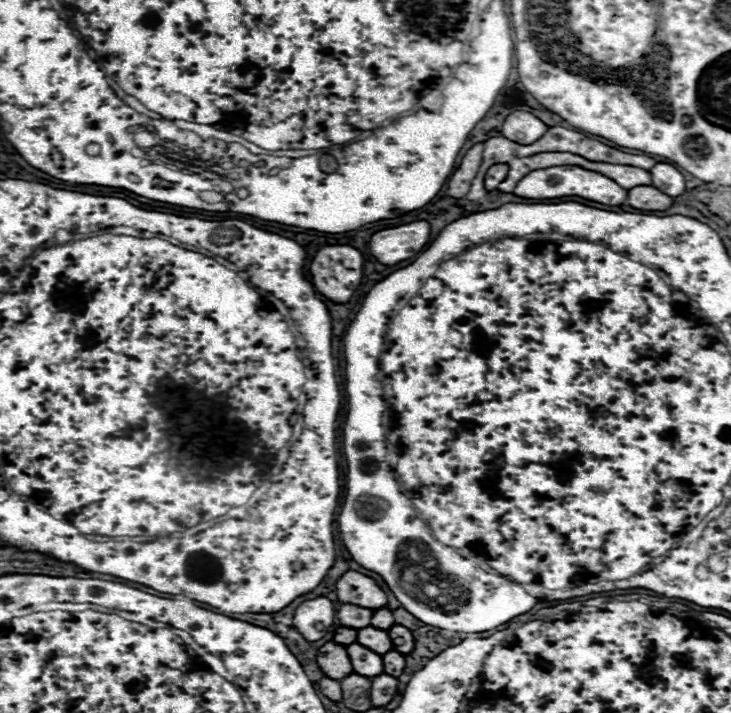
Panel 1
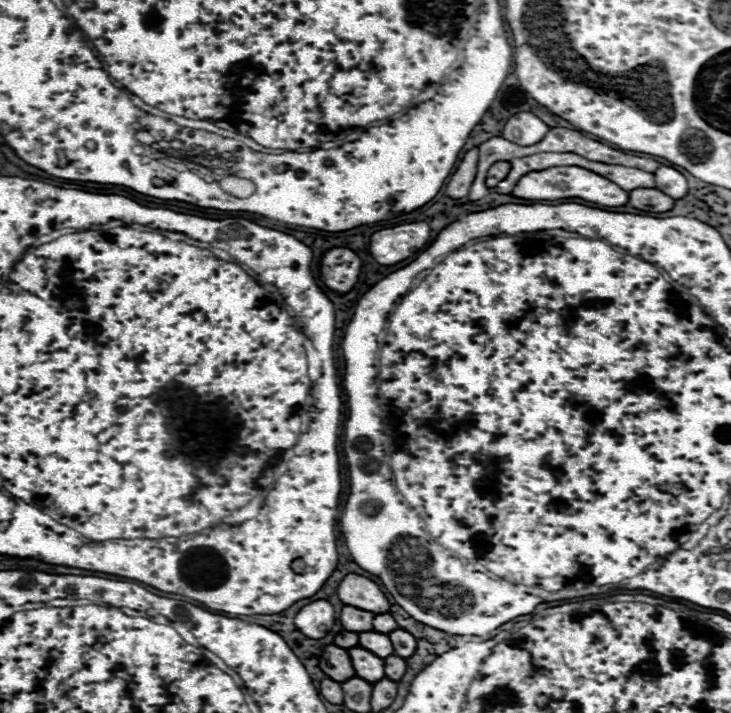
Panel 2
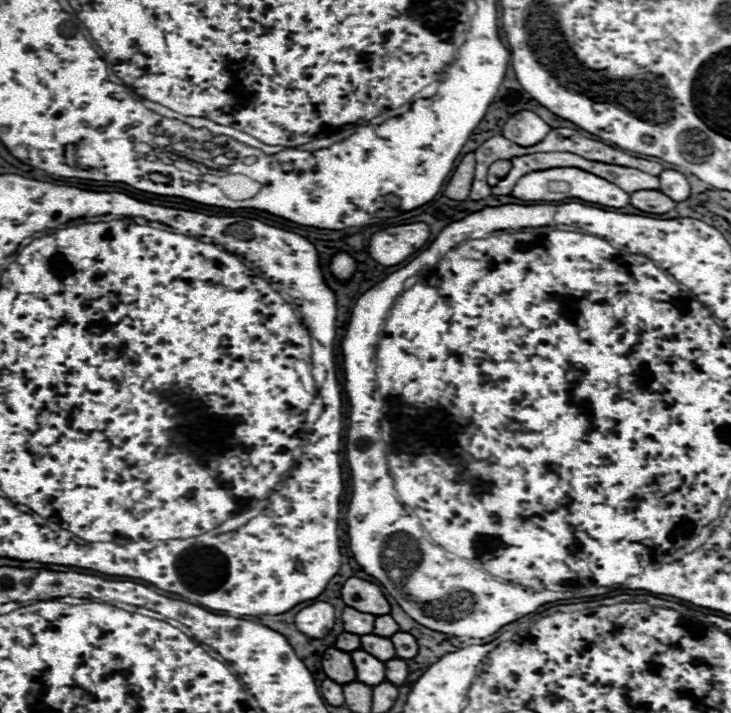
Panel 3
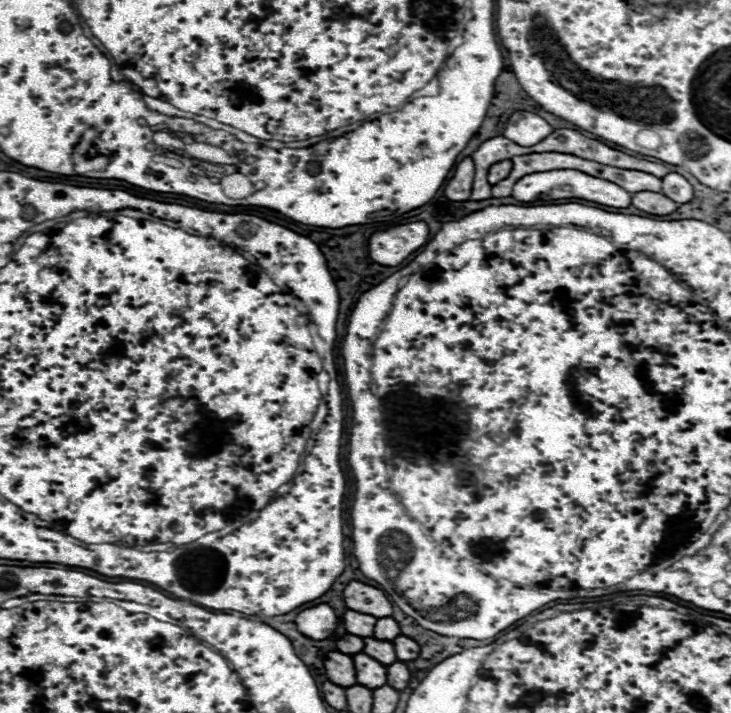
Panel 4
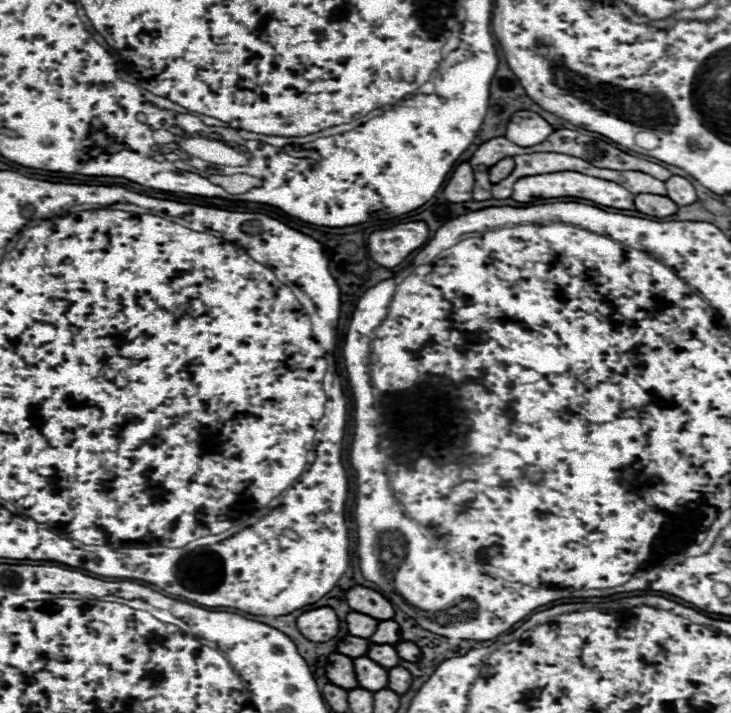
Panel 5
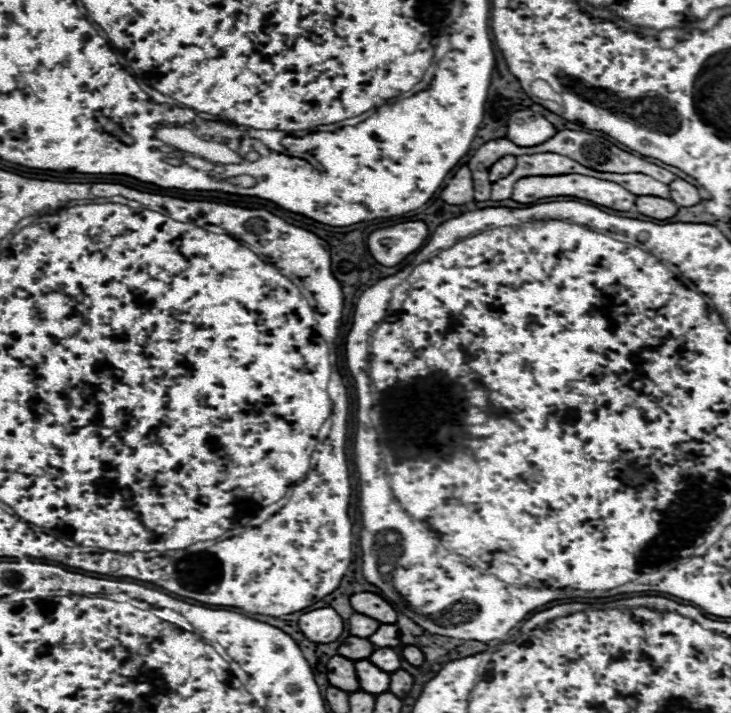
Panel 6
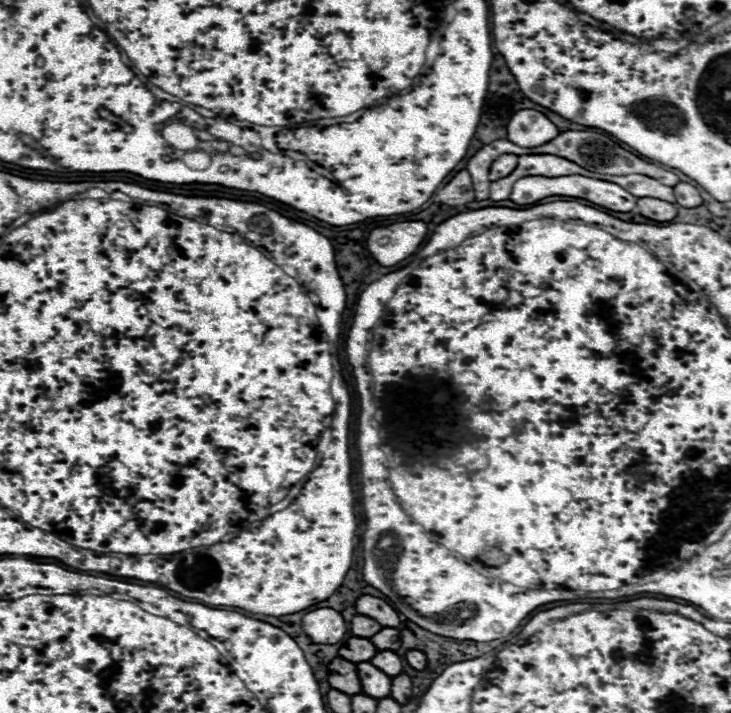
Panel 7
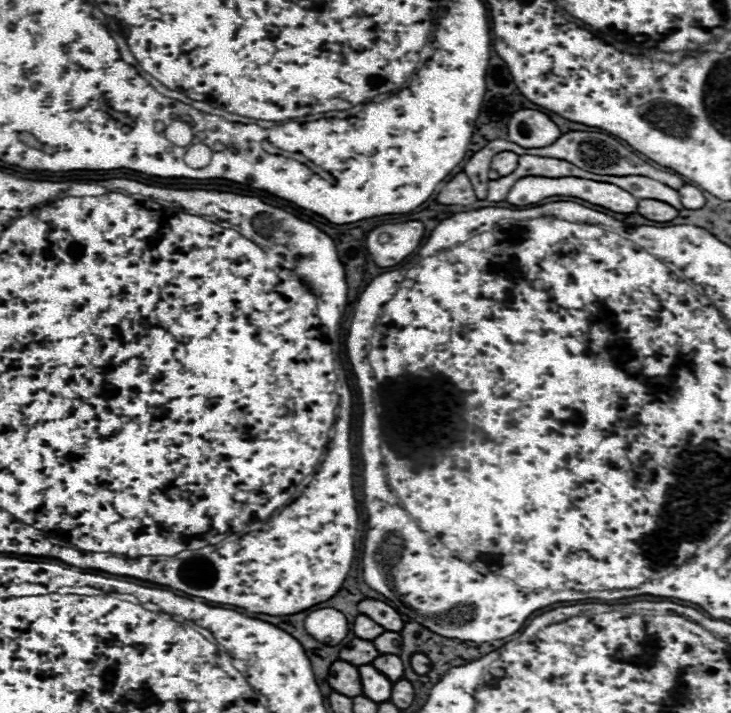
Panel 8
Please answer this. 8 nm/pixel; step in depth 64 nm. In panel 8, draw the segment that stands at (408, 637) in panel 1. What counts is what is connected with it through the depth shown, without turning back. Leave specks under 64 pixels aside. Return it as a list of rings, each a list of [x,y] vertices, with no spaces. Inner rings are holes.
[[[414,654],[414,656],[410,658],[410,664],[412,664],[414,672],[416,672],[416,674],[420,674],[420,676],[430,672],[430,660],[428,660],[424,654]]]

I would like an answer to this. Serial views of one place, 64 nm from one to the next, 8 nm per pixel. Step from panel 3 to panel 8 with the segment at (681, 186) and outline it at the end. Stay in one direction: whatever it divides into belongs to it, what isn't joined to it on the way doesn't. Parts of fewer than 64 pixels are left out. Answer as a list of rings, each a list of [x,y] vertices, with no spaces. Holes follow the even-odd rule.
[[[682,186],[680,190],[680,200],[684,208],[702,208],[706,204],[706,198],[702,194],[702,190],[698,190],[696,186]]]

